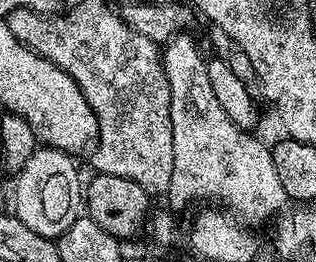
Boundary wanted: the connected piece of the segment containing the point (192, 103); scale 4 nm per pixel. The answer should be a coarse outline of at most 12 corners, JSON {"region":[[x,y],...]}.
{"region":[[189,32],[162,49],[169,208],[243,222],[288,198],[271,146],[236,127]]}

